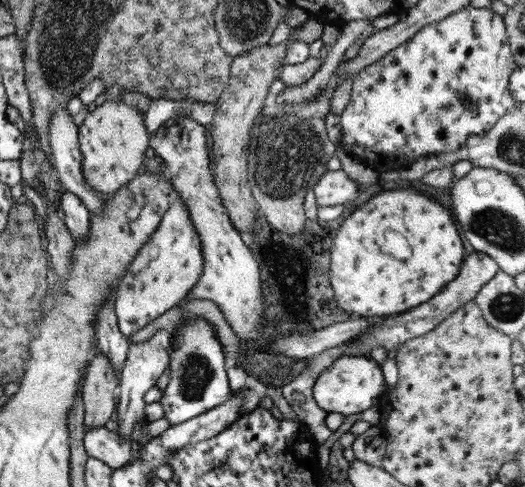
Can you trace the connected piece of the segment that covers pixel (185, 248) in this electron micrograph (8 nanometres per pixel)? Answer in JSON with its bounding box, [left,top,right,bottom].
[113,193,203,339]

